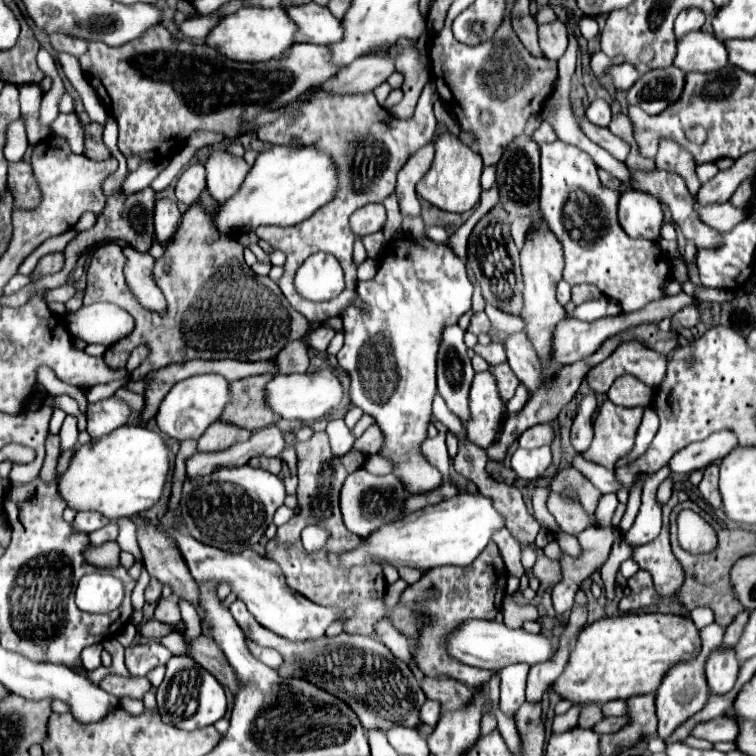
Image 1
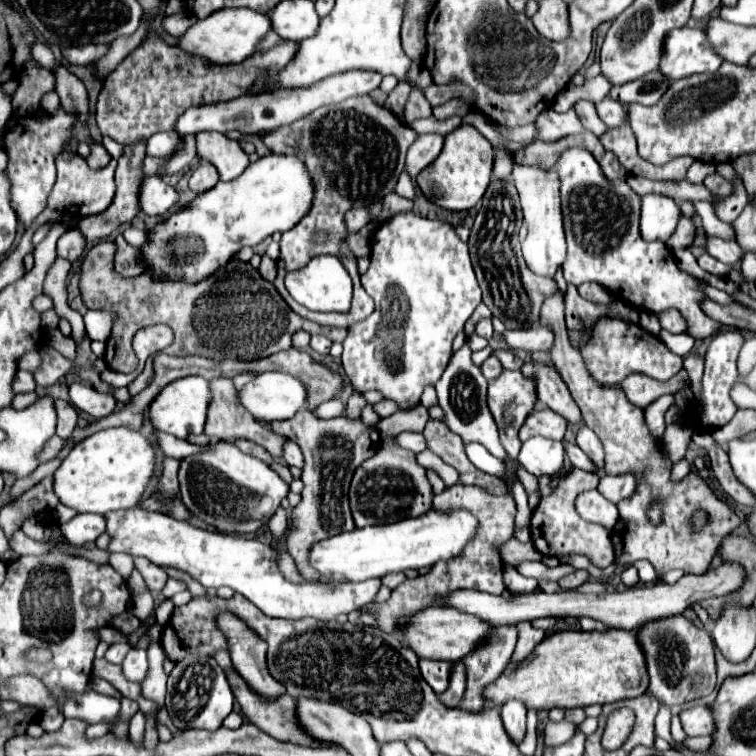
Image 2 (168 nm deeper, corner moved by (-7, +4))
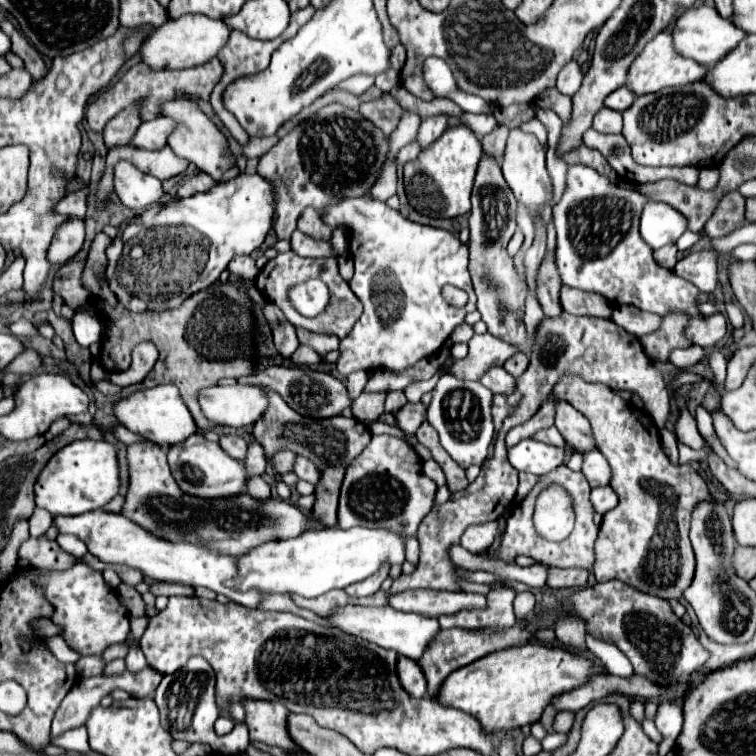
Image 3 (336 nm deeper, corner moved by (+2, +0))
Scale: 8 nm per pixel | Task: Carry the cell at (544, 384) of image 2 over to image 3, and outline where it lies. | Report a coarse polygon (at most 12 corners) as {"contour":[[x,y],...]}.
{"contour":[[564,400],[556,404],[556,428],[580,454],[598,448],[590,422]]}

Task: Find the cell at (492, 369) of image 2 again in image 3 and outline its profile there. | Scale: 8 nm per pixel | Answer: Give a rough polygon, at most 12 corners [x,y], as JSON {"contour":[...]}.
{"contour":[[490,368],[482,380],[494,394],[514,392],[516,378],[504,368]]}

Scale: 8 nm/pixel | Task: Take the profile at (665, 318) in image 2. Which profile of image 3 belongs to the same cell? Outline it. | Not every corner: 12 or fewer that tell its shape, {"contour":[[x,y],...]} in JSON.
{"contour":[[634,306],[614,308],[610,320],[634,336],[652,334],[662,318]]}

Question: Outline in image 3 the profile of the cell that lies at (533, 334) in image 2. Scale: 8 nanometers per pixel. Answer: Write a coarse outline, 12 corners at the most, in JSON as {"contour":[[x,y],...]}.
{"contour":[[488,332],[472,336],[468,356],[446,372],[474,382],[502,366],[518,348]]}

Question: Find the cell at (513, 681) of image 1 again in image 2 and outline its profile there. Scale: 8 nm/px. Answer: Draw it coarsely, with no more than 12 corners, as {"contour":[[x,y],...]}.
{"contour":[[521,700],[501,706],[501,718],[513,742],[525,736],[527,706]]}

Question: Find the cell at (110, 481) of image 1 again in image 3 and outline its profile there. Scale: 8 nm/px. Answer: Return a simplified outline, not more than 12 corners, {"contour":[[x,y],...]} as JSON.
{"contour":[[106,440],[60,448],[34,486],[38,508],[74,516],[118,494]]}

